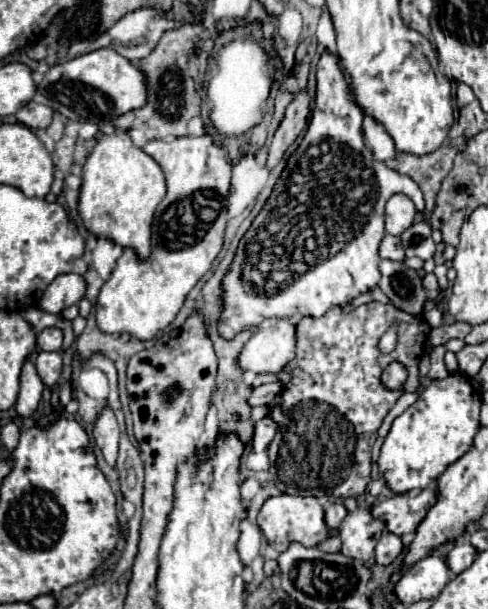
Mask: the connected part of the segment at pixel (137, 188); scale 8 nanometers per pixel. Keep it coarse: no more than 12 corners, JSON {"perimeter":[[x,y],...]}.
{"perimeter":[[128,131],[96,141],[78,213],[98,237],[150,255],[166,195]]}

